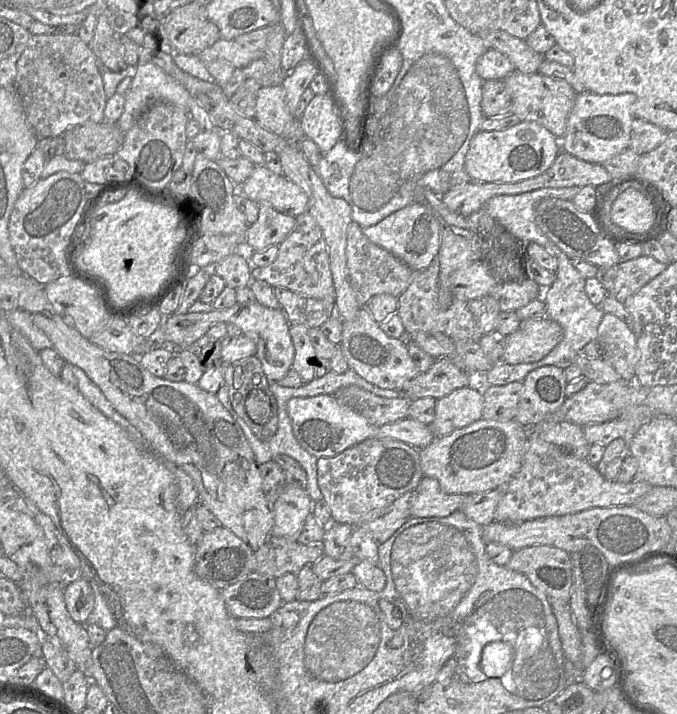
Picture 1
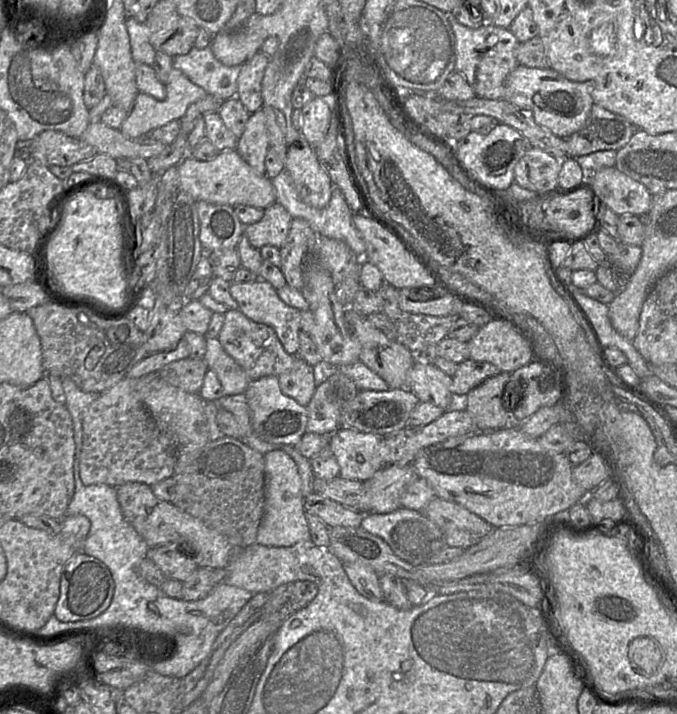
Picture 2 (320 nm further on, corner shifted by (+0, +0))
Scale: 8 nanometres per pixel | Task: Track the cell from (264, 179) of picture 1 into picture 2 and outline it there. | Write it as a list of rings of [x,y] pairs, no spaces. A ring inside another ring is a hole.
[[[236,149],[221,151],[211,161],[199,161],[186,156],[177,167],[180,191],[187,192],[196,202],[206,201],[233,208],[242,204],[261,209],[276,203],[276,192],[271,179],[258,175]]]

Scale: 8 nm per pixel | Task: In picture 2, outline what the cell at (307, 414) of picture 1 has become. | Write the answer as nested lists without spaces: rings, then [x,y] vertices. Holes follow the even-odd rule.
[[[265,376],[248,385],[245,396],[254,433],[270,443],[296,446],[306,433],[308,411],[294,399],[282,393],[278,376]]]

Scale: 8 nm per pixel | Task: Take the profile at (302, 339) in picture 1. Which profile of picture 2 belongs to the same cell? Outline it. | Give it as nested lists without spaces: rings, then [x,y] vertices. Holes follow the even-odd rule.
[[[302,359],[296,366],[278,376],[279,386],[283,394],[307,407],[316,389],[313,367]]]

